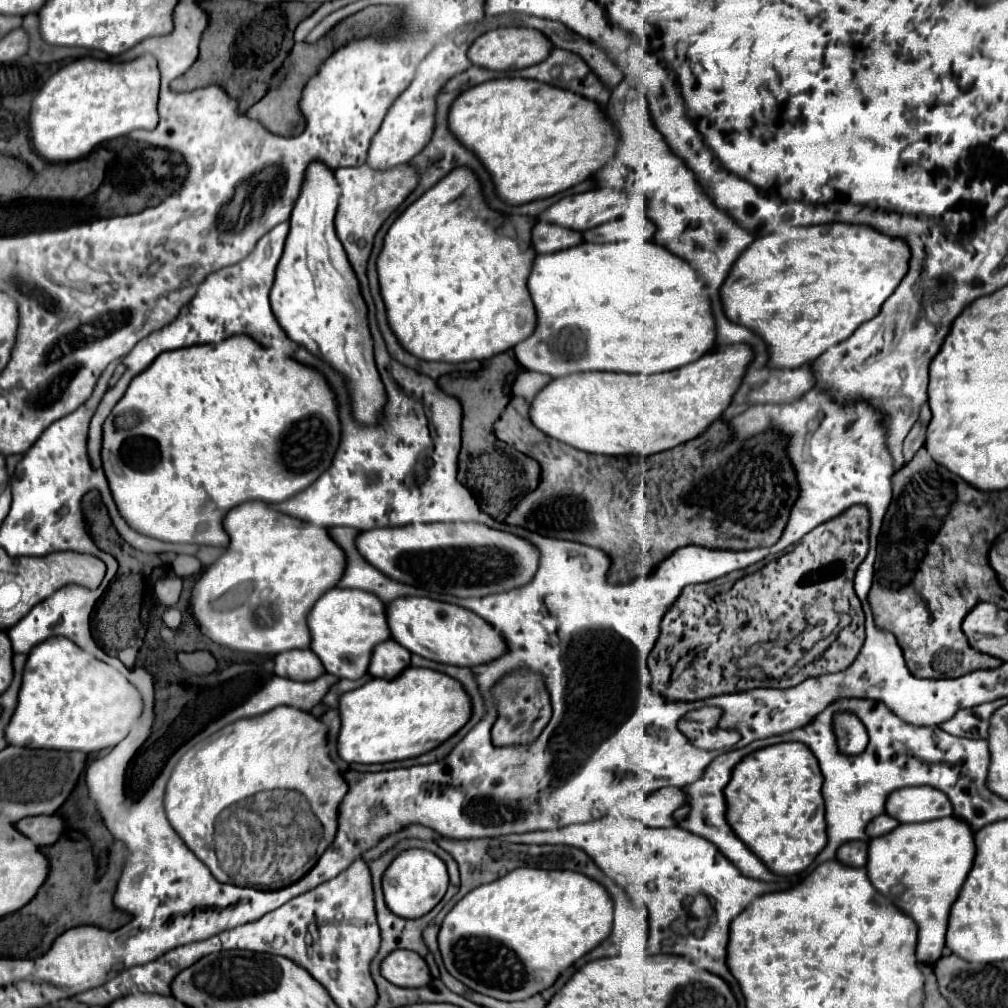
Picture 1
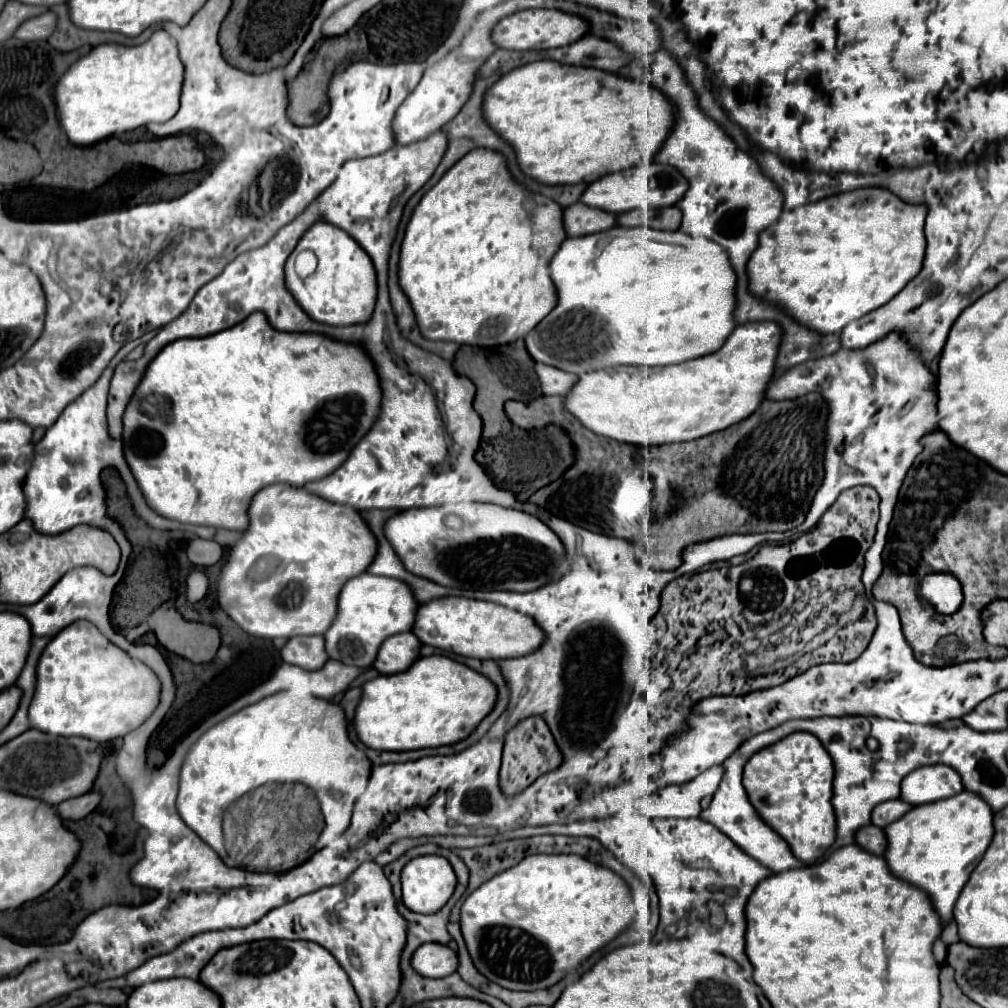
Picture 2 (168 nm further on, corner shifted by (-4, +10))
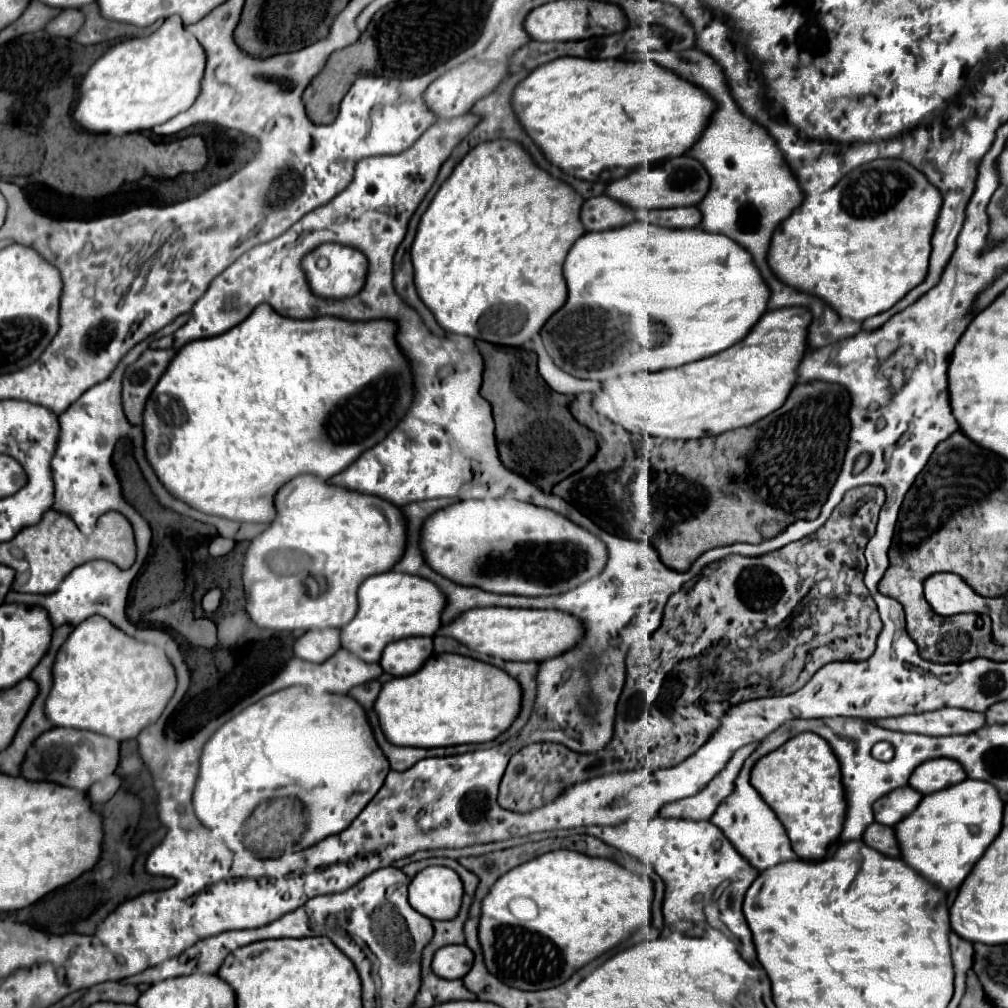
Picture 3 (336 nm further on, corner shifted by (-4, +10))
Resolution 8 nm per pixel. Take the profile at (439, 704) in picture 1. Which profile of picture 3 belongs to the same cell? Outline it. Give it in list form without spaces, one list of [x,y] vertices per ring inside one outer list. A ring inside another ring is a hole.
[[[457,653],[433,655],[417,673],[387,681],[375,701],[385,737],[393,745],[409,747],[449,747],[461,743],[487,743],[505,733],[521,711],[523,691],[517,679],[503,669]]]

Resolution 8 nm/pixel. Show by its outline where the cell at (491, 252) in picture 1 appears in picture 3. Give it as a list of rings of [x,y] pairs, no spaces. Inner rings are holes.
[[[495,139],[495,141],[485,141],[485,143],[479,143],[477,147],[473,147],[461,159],[461,163],[453,169],[449,179],[441,185],[435,199],[431,201],[427,211],[423,213],[419,229],[417,229],[417,237],[415,237],[413,247],[411,247],[411,259],[413,259],[413,267],[415,267],[415,285],[417,285],[419,297],[433,311],[437,323],[445,331],[451,331],[457,335],[469,335],[469,337],[489,341],[489,343],[499,343],[499,345],[519,347],[525,341],[533,339],[539,333],[539,329],[545,325],[545,321],[555,311],[559,311],[567,301],[567,283],[563,277],[563,263],[565,263],[565,257],[567,257],[571,245],[585,233],[585,227],[579,219],[579,211],[581,211],[583,201],[585,199],[571,185],[551,177],[547,171],[537,167],[535,161],[531,159],[531,155],[525,151],[525,147],[517,145],[517,141]],[[539,257],[543,257],[543,293],[539,293]]]

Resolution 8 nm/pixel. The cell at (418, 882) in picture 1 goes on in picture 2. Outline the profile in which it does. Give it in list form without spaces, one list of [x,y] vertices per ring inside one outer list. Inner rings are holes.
[[[419,855],[401,871],[403,905],[417,913],[439,911],[455,889],[451,863],[441,855]]]

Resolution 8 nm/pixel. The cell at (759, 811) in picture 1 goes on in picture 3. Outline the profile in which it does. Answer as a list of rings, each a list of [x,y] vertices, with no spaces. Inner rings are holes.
[[[801,733],[773,753],[761,757],[751,771],[751,785],[787,829],[797,857],[823,859],[827,855],[827,847],[837,841],[843,831],[847,801],[841,783],[841,765],[823,737]]]

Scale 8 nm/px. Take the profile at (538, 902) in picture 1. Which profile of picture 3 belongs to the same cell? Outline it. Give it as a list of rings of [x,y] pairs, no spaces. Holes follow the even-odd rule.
[[[569,849],[549,851],[537,859],[531,859],[511,869],[511,873],[505,873],[495,883],[495,889],[491,889],[491,893],[483,899],[479,941],[483,947],[485,965],[489,973],[495,973],[495,977],[515,989],[537,991],[557,987],[565,983],[577,969],[625,941],[635,929],[643,927],[651,917],[651,901],[653,883],[647,875],[629,871],[617,865],[615,861],[603,857],[589,857]],[[513,897],[533,899],[539,907],[539,915],[533,921],[515,919],[507,907]]]

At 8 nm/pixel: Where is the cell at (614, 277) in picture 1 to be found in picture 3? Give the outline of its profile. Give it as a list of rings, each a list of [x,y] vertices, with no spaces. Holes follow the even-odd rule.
[[[633,221],[625,227],[607,229],[607,231],[599,231],[599,233],[585,233],[583,237],[579,237],[565,259],[565,279],[567,279],[567,287],[569,287],[569,299],[545,323],[545,327],[541,329],[539,335],[543,337],[545,349],[557,367],[561,367],[565,373],[569,373],[573,377],[595,379],[595,381],[605,381],[605,379],[617,377],[625,371],[637,373],[637,371],[661,371],[661,369],[681,367],[683,363],[699,361],[699,359],[711,357],[719,351],[725,351],[731,345],[735,345],[737,341],[741,341],[751,331],[751,327],[767,311],[769,295],[771,295],[769,287],[765,285],[765,281],[761,277],[761,271],[753,263],[753,257],[741,245],[737,245],[733,239],[729,239],[721,233],[707,233],[701,229],[669,229],[669,227],[651,225],[645,221]],[[655,329],[669,329],[669,333],[663,339],[659,339],[659,337],[655,337]]]

